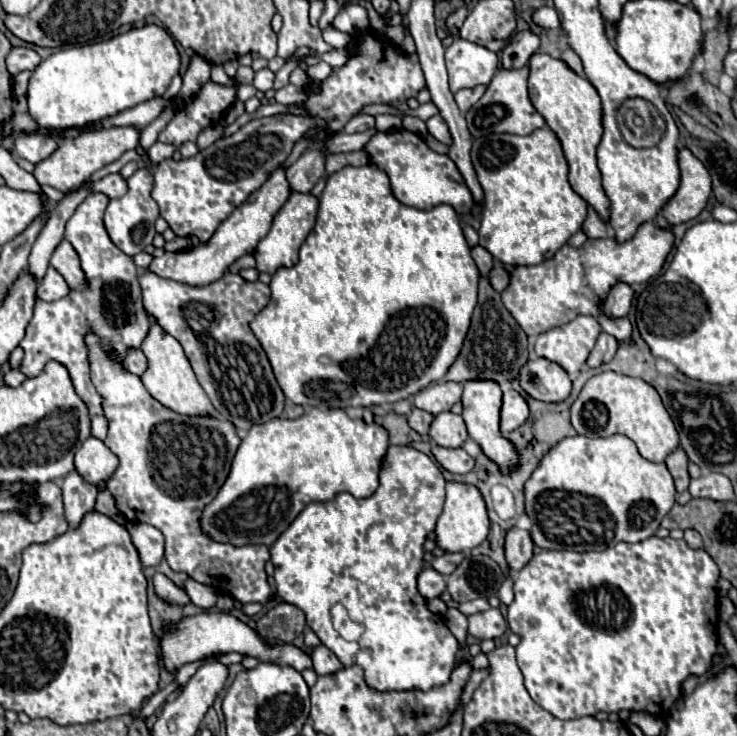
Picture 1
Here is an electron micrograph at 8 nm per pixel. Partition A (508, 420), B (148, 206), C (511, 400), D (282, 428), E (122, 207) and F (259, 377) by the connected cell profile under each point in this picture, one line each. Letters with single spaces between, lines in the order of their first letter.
A C
B E
D
F

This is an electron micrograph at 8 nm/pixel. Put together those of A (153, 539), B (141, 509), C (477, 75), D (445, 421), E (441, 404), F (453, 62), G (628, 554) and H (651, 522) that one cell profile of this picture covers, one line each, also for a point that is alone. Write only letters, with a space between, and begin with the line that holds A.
A
B
C F
D
E
G
H

